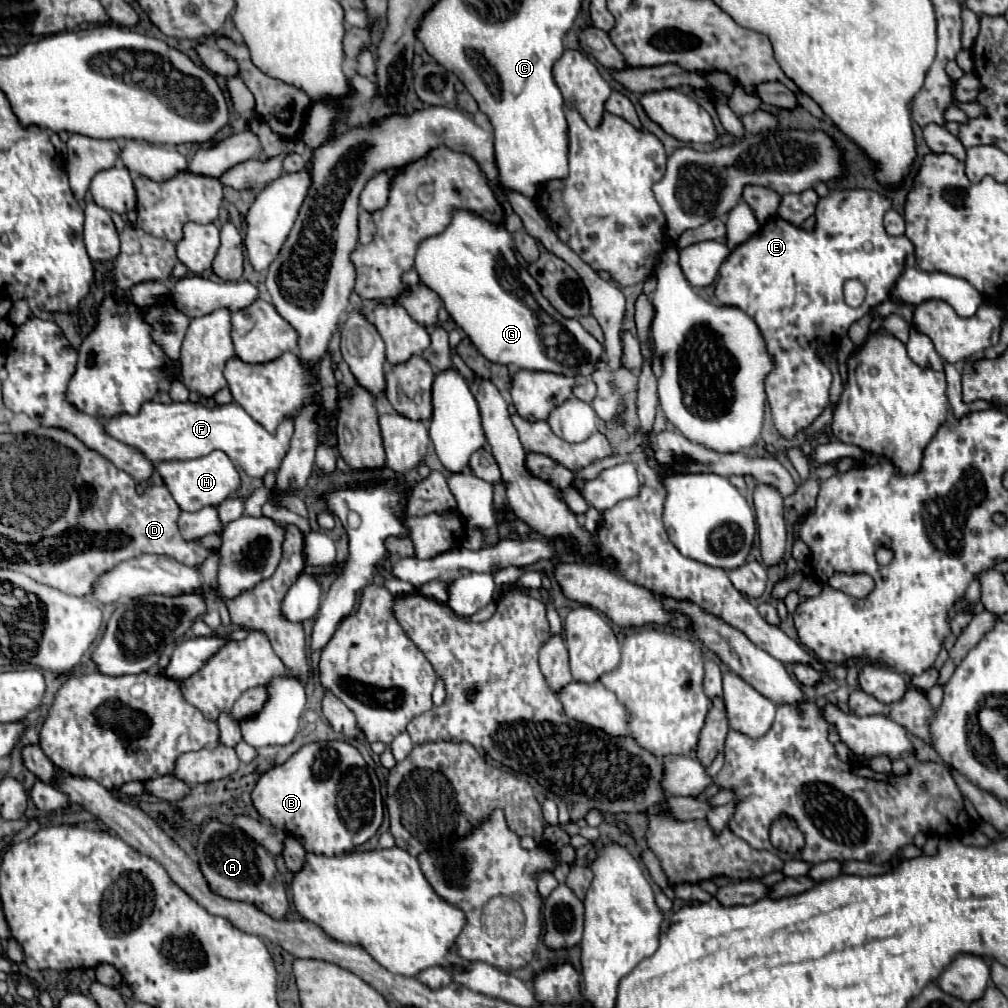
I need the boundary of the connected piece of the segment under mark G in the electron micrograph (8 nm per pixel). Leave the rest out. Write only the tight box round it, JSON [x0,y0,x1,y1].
[415,209,603,377]

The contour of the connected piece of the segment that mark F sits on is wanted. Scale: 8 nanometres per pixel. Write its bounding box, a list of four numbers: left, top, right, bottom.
[105,401,293,477]

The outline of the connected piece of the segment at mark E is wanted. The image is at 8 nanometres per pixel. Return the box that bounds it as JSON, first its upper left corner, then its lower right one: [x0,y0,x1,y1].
[715,189,915,439]

